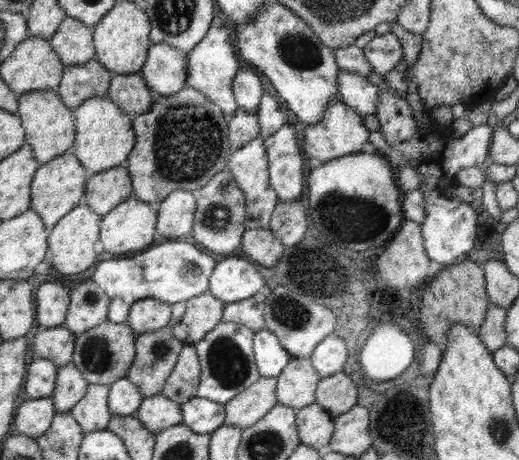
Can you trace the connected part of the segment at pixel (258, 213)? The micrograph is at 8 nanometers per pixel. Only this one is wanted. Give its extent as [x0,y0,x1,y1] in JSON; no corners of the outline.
[228,136,280,230]

